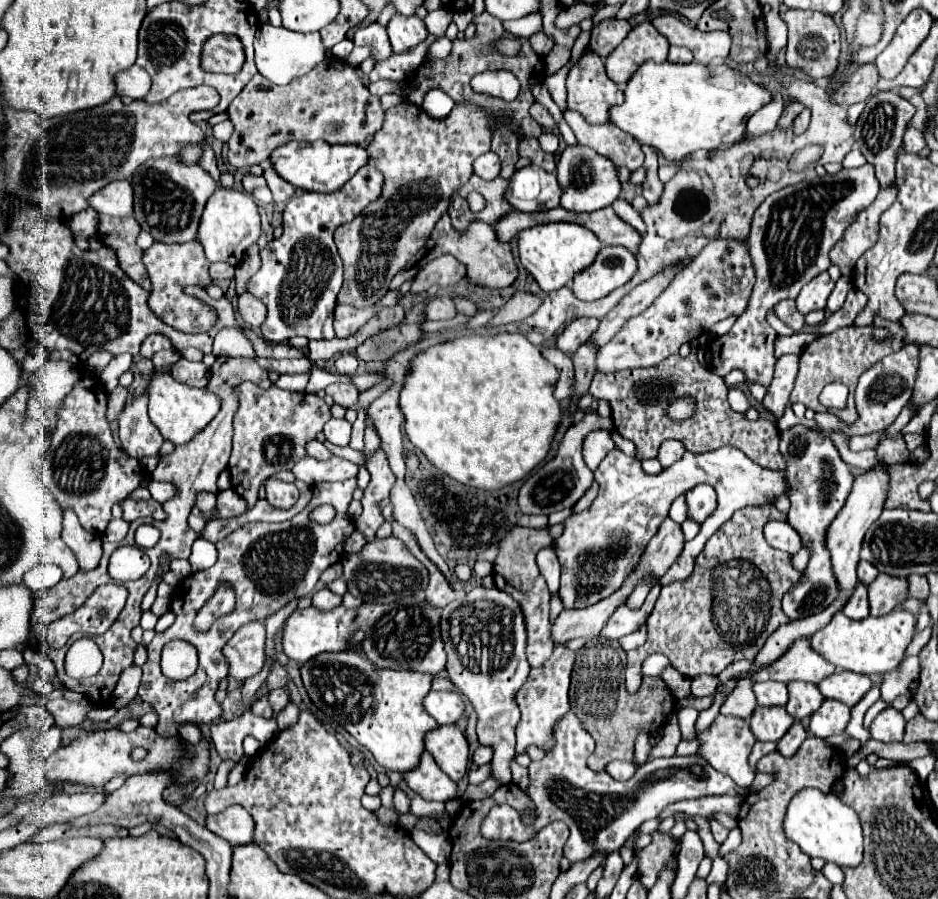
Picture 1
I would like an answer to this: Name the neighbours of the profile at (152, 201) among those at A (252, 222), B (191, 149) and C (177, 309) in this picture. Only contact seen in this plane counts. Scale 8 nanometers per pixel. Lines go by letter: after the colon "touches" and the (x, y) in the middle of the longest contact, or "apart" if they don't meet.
A: touches (203, 210)
B: touches (186, 163)
C: touches (175, 242)

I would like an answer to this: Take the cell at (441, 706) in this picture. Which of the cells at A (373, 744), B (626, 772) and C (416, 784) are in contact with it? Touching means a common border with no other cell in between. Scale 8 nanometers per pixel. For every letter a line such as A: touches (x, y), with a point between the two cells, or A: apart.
A: touches (428, 712)
B: apart
C: apart

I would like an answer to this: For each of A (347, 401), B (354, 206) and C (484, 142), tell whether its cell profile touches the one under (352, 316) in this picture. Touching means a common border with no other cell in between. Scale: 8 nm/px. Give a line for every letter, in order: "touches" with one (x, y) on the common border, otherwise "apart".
A: apart
B: touches (333, 321)
C: touches (357, 307)

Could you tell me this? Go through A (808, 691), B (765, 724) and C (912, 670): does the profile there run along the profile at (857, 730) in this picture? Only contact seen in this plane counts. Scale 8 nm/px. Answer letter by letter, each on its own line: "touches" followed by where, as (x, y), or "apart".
A: apart
B: apart
C: touches (879, 690)

